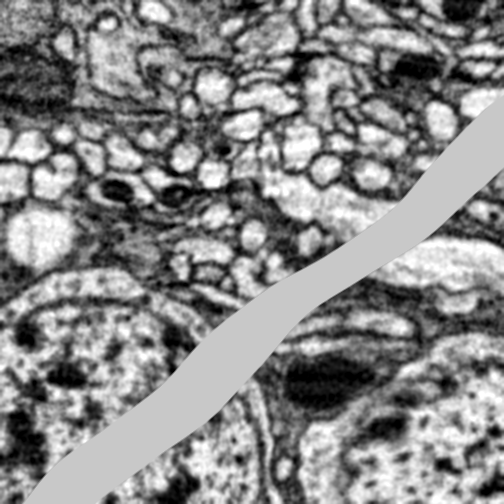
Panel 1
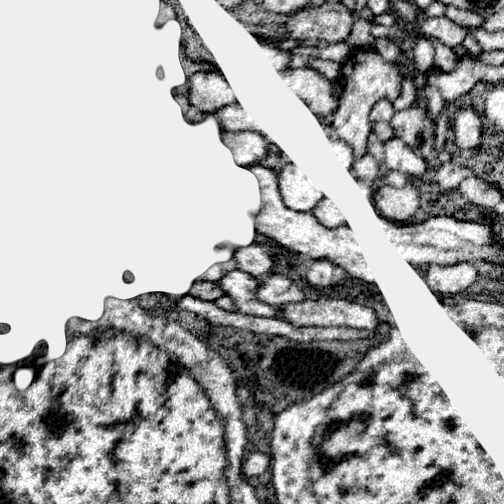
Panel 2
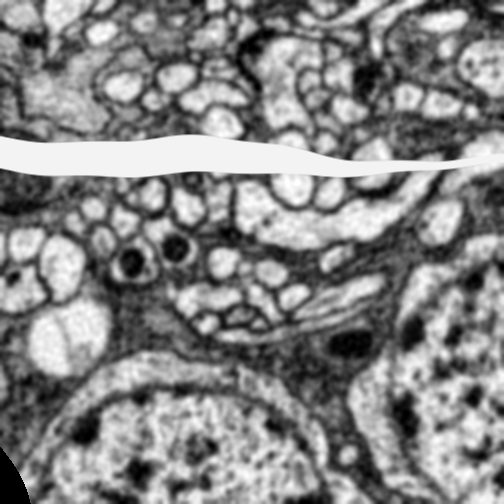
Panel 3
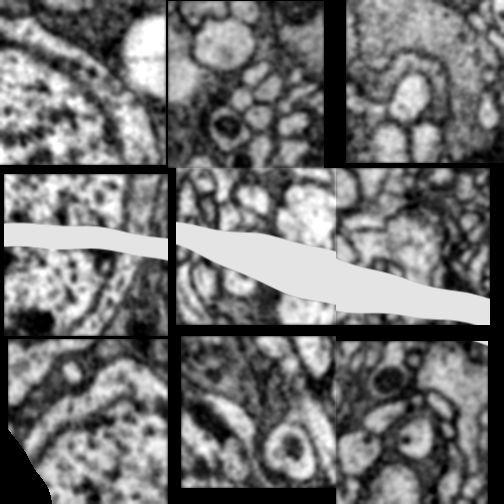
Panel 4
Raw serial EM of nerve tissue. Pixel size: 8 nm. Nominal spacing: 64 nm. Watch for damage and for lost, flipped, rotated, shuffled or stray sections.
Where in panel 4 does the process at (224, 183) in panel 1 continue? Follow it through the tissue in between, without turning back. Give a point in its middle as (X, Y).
(289, 152)

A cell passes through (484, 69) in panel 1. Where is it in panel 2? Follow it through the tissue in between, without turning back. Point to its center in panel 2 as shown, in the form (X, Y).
(496, 58)

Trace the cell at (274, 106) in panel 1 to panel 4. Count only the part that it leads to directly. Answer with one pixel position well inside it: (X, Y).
(388, 141)

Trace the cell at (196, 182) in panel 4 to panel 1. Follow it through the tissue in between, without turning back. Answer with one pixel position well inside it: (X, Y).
(179, 264)

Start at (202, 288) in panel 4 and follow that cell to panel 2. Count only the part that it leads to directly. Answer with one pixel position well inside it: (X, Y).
(281, 291)

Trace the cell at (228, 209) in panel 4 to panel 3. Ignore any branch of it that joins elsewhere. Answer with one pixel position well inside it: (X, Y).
(257, 295)

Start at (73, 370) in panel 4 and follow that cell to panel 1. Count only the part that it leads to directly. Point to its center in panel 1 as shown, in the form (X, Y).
(284, 468)

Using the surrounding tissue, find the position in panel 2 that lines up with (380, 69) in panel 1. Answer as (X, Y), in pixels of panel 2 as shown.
(415, 70)

